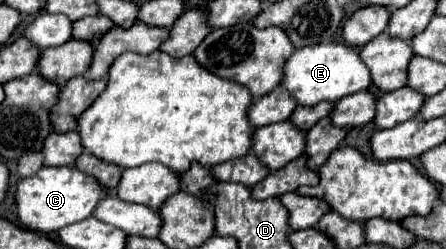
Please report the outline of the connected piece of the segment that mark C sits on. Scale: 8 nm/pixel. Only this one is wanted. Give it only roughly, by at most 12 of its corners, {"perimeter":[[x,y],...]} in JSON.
{"perimeter":[[44,166],[18,184],[18,218],[58,232],[112,190],[76,166]]}

